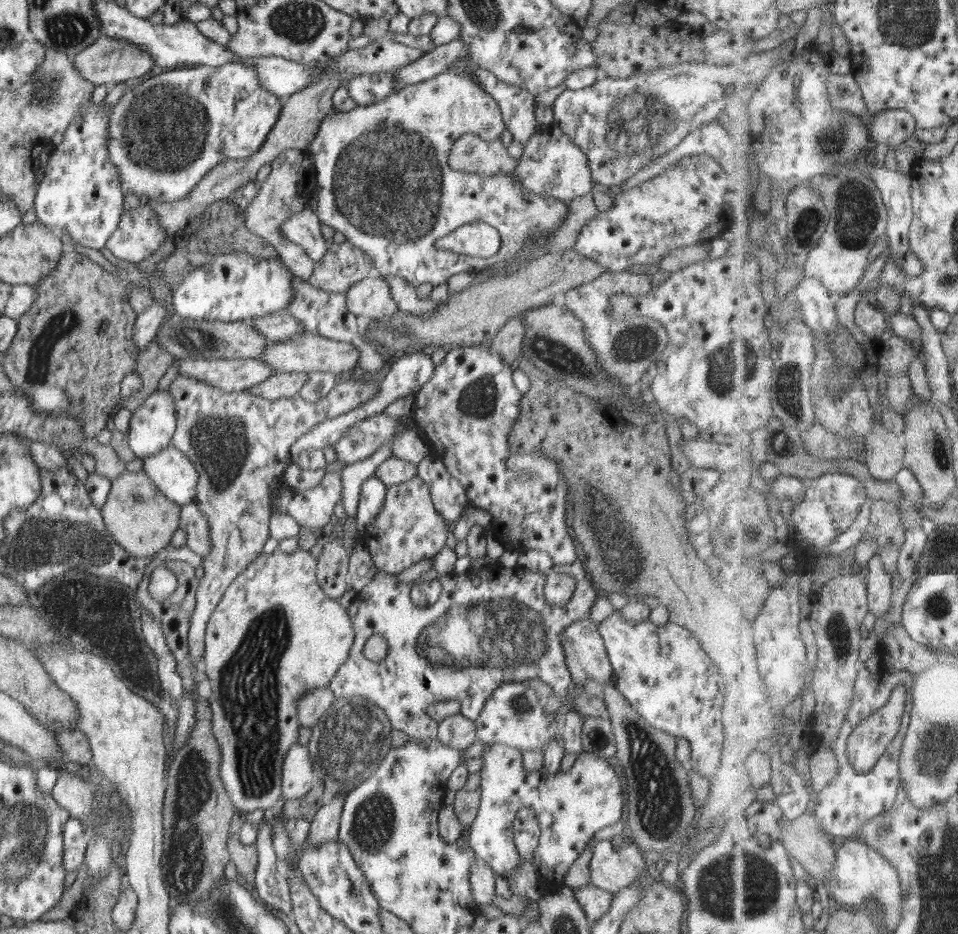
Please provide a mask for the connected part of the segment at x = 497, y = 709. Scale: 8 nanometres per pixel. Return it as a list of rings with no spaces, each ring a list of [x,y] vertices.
[[[504,683],[487,698],[474,720],[477,739],[485,743],[504,743],[516,747],[522,754],[534,749],[543,752],[548,741],[560,739],[566,753],[582,753],[582,725],[586,716],[575,709],[547,714],[536,691],[528,688],[526,683]]]

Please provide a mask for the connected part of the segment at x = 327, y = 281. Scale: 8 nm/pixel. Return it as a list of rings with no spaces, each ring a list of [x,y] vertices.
[[[345,241],[331,244],[307,282],[320,290],[345,293],[349,286],[373,272],[371,256]]]

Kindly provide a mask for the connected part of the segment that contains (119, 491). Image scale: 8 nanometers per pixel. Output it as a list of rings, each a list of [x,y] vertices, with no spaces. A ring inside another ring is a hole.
[[[125,471],[112,481],[101,515],[114,541],[132,557],[153,558],[171,544],[180,524],[181,505],[168,500],[144,472]]]

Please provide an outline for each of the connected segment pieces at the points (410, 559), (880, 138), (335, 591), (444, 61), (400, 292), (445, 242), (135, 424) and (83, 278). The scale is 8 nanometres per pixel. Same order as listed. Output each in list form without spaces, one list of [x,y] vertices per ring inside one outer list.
[[[416,475],[412,480],[402,484],[386,485],[387,493],[384,504],[375,521],[366,529],[362,540],[366,542],[372,560],[382,573],[397,575],[420,560],[432,559],[442,548],[452,543],[451,526],[449,522],[436,510],[431,499],[430,489],[425,480]]]
[[[906,109],[884,110],[872,118],[871,134],[875,142],[886,145],[901,145],[915,136],[918,130],[916,116]]]
[[[323,540],[324,550],[317,558],[316,580],[329,598],[339,600],[346,591],[349,556],[339,540]]]
[[[458,38],[428,51],[418,61],[394,71],[394,77],[398,79],[400,88],[414,85],[432,79],[446,70],[451,70],[458,60],[468,56],[468,45]]]
[[[384,275],[382,278],[389,284],[392,298],[401,313],[422,316],[430,314],[437,307],[436,302],[430,298],[418,299],[416,286],[398,275]]]
[[[474,220],[439,238],[438,245],[457,254],[488,258],[498,252],[501,240],[496,228]]]
[[[154,391],[132,412],[127,431],[130,448],[144,459],[170,446],[176,430],[176,407],[170,391]]]
[[[66,248],[56,268],[46,278],[43,278],[41,282],[34,284],[33,287],[37,290],[37,300],[17,320],[16,337],[14,337],[11,345],[7,348],[1,367],[8,378],[8,383],[13,385],[21,394],[27,396],[37,412],[41,412],[41,414],[69,414],[69,416],[75,416],[75,418],[81,420],[81,430],[83,430],[85,436],[87,438],[95,438],[105,429],[106,421],[112,417],[114,410],[120,406],[122,401],[120,398],[121,380],[126,374],[130,374],[130,372],[135,370],[137,359],[139,358],[139,350],[136,343],[132,341],[132,328],[135,326],[137,314],[126,297],[126,286],[117,279],[116,273],[112,274],[106,271],[88,256]]]

